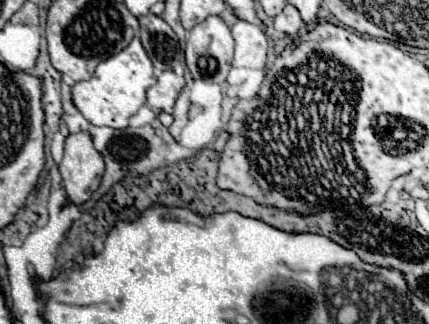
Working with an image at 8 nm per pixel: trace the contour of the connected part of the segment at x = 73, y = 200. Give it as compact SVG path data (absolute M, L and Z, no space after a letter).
M89 133L67 137L59 171L67 203L83 205L91 199L103 177L103 157L95 151Z

